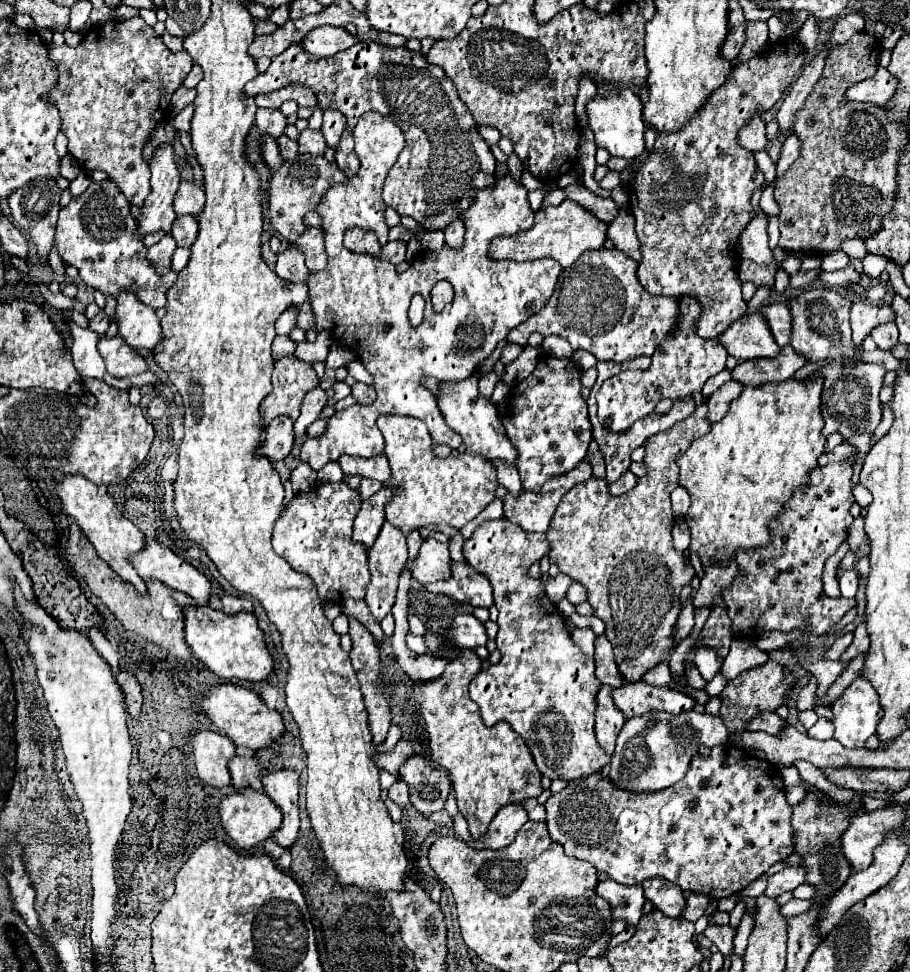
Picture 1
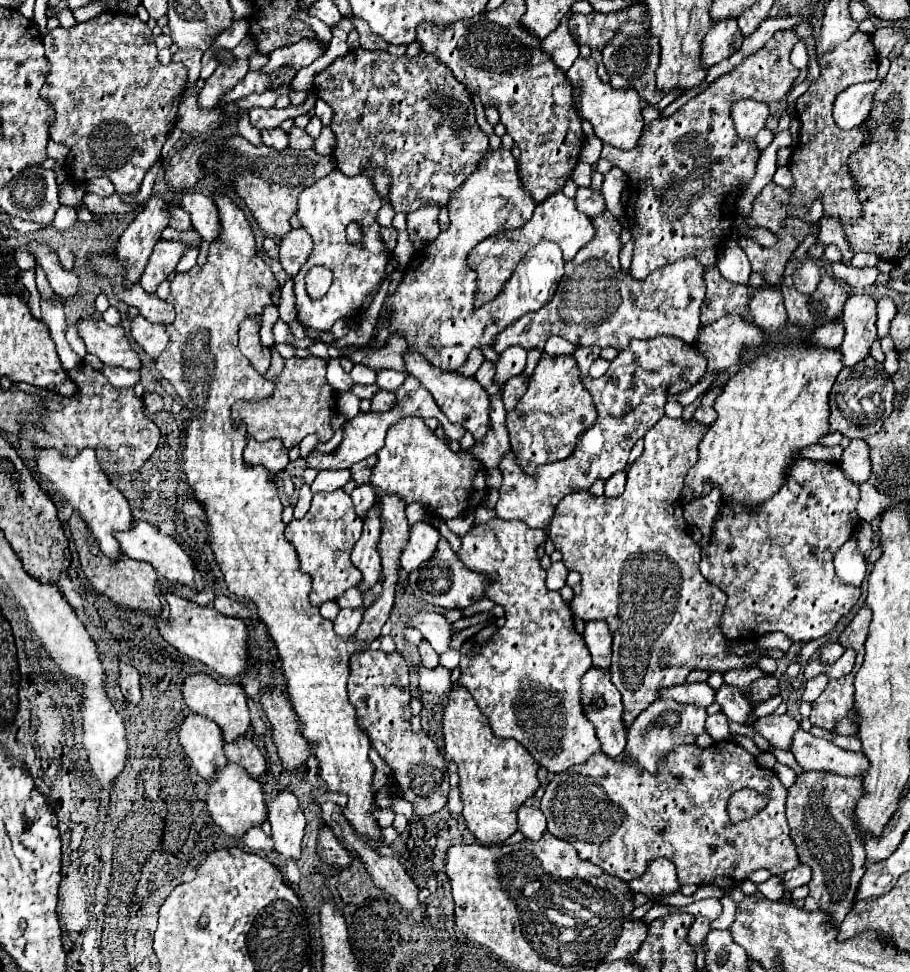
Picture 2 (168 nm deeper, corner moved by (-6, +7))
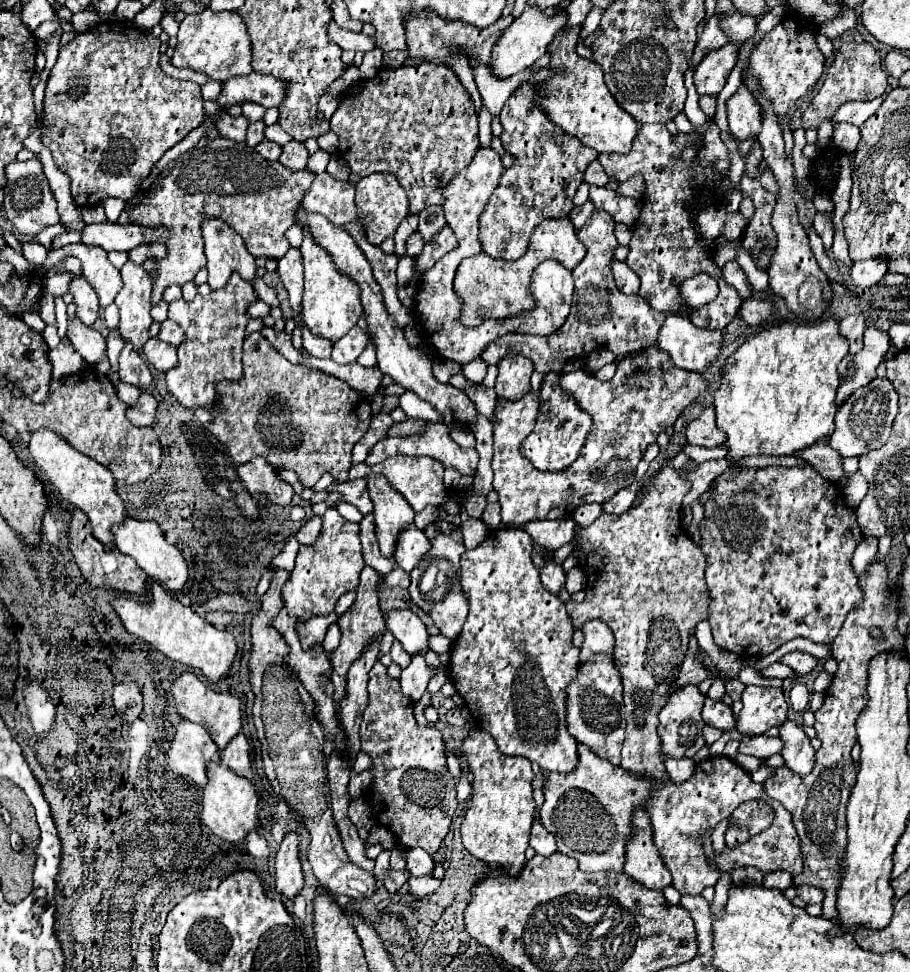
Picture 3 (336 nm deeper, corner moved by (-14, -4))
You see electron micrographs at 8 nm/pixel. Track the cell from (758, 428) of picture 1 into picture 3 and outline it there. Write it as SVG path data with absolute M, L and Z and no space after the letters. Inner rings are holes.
M828 316L816 322L776 322L760 332L756 332L754 336L750 336L734 354L730 354L726 360L734 360L732 364L726 364L722 368L722 378L720 378L720 388L714 394L714 410L716 410L716 426L720 430L726 432L728 440L726 440L726 448L728 448L728 458L744 458L744 456L790 456L798 450L804 450L808 446L812 446L816 440L832 434L834 430L834 414L836 414L836 406L832 406L834 398L836 398L836 386L840 384L838 380L838 362L848 354L848 340L840 334L838 330L838 320L836 316Z

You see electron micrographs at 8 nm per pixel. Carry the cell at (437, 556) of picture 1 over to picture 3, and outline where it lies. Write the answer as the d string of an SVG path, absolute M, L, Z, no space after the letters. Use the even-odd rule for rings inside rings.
M410 524L400 530L392 558L396 560L396 564L402 570L410 572L428 554L428 542L430 540L426 538L426 534L422 530L418 530L414 524Z

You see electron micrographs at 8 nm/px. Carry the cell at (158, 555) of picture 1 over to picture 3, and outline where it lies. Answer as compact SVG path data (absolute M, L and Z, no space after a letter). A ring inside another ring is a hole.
M128 518L124 520L124 524L120 526L114 526L112 528L112 534L114 534L114 540L116 540L116 546L120 548L122 554L128 554L136 560L136 564L156 582L160 582L166 590L170 592L180 592L188 580L188 566L184 562L184 556L182 552L168 544L162 530L158 528L156 522L140 522L140 520L134 520L134 518Z

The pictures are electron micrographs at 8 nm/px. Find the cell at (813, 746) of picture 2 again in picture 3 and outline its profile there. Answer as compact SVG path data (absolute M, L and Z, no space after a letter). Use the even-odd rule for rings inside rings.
M786 720L780 726L778 738L784 742L780 754L786 766L796 774L810 774L814 762L814 748L810 746L810 740L802 732L802 728L796 726L792 720Z

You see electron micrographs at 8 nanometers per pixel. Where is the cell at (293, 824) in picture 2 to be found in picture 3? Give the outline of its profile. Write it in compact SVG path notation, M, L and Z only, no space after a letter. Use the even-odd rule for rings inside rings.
M288 834L276 854L276 890L294 900L304 886L304 876L298 860L298 834Z

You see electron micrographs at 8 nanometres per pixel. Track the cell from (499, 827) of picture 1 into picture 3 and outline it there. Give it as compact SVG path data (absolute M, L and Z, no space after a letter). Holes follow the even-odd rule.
M536 820L532 826L532 834L530 834L530 846L536 850L536 854L540 856L550 856L556 852L556 842L552 838L552 834L548 834L548 830L544 830L544 826Z

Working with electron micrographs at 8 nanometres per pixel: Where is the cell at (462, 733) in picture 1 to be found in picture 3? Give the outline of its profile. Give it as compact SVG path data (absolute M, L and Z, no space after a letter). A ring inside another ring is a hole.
M480 728L470 730L470 736L462 744L462 752L474 776L470 806L460 826L462 846L484 864L502 868L510 878L518 878L526 862L524 852L528 848L536 810L530 784L534 776L530 762L516 756L504 756L498 750L494 738L484 734Z

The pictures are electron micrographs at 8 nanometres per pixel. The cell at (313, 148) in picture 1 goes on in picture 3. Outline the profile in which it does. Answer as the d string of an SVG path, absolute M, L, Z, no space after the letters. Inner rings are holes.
M288 142L286 146L282 146L282 156L278 158L278 162L292 172L304 170L306 162L308 162L306 146L302 142Z

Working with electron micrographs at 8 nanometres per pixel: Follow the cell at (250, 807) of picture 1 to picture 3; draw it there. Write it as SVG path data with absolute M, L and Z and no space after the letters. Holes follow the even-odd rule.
M206 762L208 784L202 790L202 822L222 840L240 842L258 826L258 796L252 784L218 762Z

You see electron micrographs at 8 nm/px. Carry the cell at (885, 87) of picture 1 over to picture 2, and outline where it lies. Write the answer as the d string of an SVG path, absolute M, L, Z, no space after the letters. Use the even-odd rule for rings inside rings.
M880 79L868 83L856 83L846 87L834 101L834 121L838 127L852 129L868 117L874 103L874 93L882 85Z

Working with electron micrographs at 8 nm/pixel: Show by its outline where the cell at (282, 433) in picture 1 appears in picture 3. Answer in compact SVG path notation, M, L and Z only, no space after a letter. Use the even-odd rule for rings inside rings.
M254 458L252 462L246 462L246 464L238 466L236 472L238 472L240 480L244 482L244 486L250 494L264 492L270 504L288 506L294 498L292 486L282 482L278 478L278 472L272 470L272 466L268 466L264 462L264 458Z

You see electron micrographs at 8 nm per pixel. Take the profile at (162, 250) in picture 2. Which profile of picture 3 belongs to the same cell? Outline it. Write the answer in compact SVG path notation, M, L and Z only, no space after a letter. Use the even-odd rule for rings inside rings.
M216 136L206 146L192 148L174 160L170 172L128 214L130 224L146 228L164 226L170 232L170 238L164 244L166 258L156 260L154 264L150 262L152 258L148 258L142 264L148 274L152 274L152 268L158 272L154 276L152 304L162 300L162 292L168 286L184 286L204 268L204 238L200 226L206 218L220 218L234 228L254 258L278 260L284 256L290 248L284 234L294 224L294 212L312 180L314 174L308 174L308 170L292 174L278 162L260 158L254 148L222 136Z

